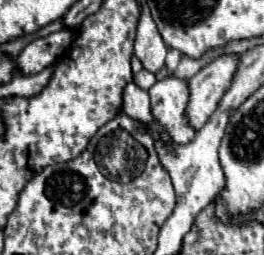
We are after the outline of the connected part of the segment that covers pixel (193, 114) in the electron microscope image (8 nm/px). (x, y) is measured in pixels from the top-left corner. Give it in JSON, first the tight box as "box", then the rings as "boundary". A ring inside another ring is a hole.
{"box":[186,56,238,130],"boundary":[[[222,56],[202,68],[190,82],[188,82],[188,106],[186,118],[194,130],[200,130],[208,118],[218,108],[218,102],[224,90],[232,82],[232,74],[236,72],[238,58],[236,56]]]}

